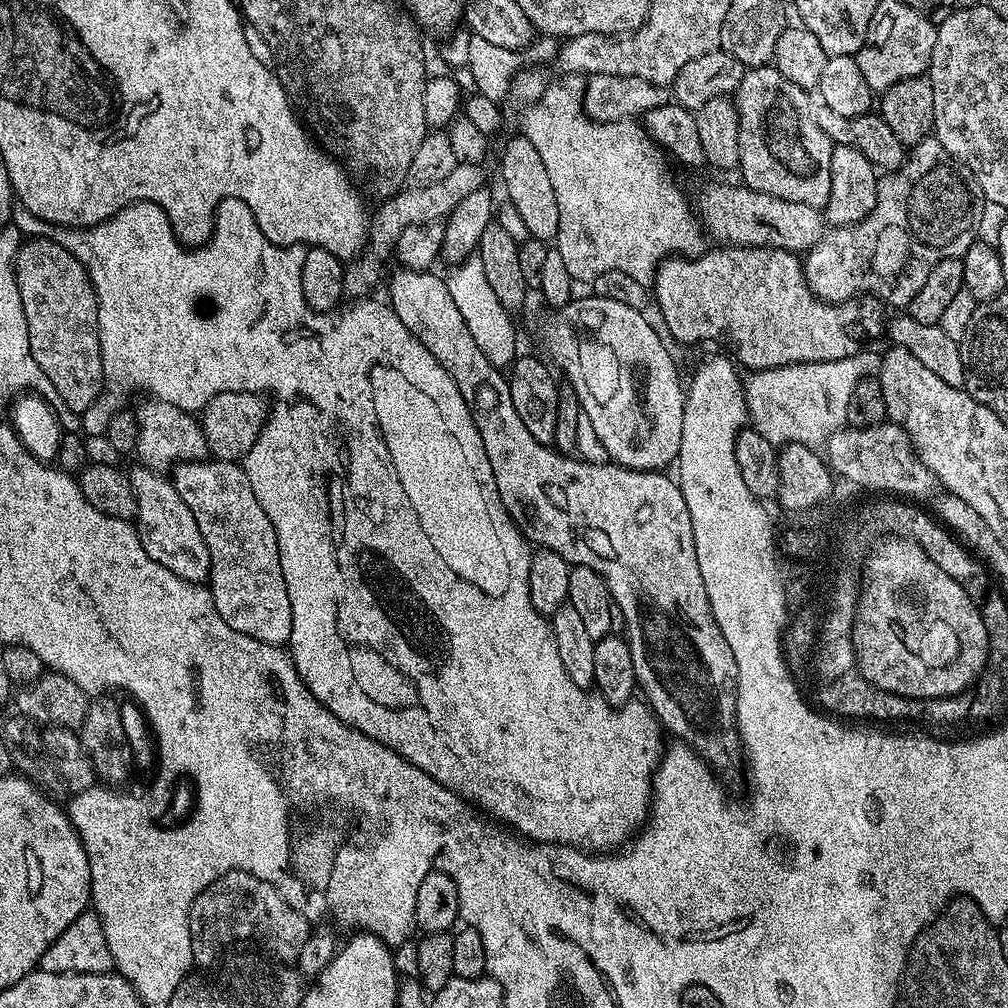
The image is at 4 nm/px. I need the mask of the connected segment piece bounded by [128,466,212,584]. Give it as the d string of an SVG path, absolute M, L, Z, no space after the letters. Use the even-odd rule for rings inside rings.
M136 466L136 469L128 472L128 481L136 499L134 527L139 532L142 546L150 554L150 558L166 566L166 570L178 574L178 578L192 584L207 581L212 574L210 550L206 550L202 530L198 530L198 522L194 522L190 506L182 502L182 494L178 494L171 479L155 468Z

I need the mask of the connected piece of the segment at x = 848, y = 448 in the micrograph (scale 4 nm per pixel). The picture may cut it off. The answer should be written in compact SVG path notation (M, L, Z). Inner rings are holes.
M891 422L869 428L839 428L826 445L826 463L837 477L845 476L850 483L860 488L873 488L876 492L931 497L938 488L936 475L920 460L920 455L912 447L912 440L899 424Z

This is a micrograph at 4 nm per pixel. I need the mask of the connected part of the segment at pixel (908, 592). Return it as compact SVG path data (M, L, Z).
M896 536L890 537L885 544L877 543L866 557L866 571L863 573L863 585L860 590L860 599L857 602L856 620L853 622L853 646L856 651L855 667L860 675L866 677L874 686L878 686L890 694L898 694L911 700L934 702L938 698L956 696L960 692L969 691L975 685L976 679L982 674L988 657L986 626L982 622L982 614L977 601L971 600L966 594L966 590L962 590L962 586L958 586L958 582L954 582L954 578L950 578L950 574L946 574L946 570L942 570L942 566L938 566L938 562L931 560L926 554L926 550L922 550L920 544L911 538Z

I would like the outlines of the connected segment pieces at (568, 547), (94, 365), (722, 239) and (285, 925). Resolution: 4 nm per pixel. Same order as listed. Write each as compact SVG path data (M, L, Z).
M397 267L396 273L388 280L387 303L402 318L402 326L430 350L430 354L454 378L454 386L462 394L470 414L474 418L474 426L478 426L478 434L482 438L482 446L486 446L486 458L490 458L490 470L494 474L494 486L498 490L498 498L502 498L502 506L506 514L516 523L517 528L524 535L524 539L529 545L536 548L549 548L562 558L566 558L569 566L581 564L590 570L594 570L606 582L614 602L620 608L620 613L624 615L623 631L626 633L626 639L630 646L630 658L634 658L634 674L639 691L644 691L643 699L646 701L656 719L660 721L665 729L673 732L673 737L679 738L683 743L689 744L696 753L703 758L713 769L736 768L742 764L742 745L740 743L740 733L736 731L736 679L738 678L738 666L736 665L736 656L730 650L722 630L718 630L718 622L712 617L710 610L710 598L706 598L706 582L702 582L702 570L698 570L698 554L694 550L694 526L690 526L690 510L686 510L686 498L682 498L682 490L675 479L672 480L663 471L659 472L639 472L633 468L624 468L620 464L611 462L592 463L572 454L557 452L555 447L547 444L539 444L526 430L522 418L518 418L518 410L514 410L514 402L510 398L510 386L508 385L507 375L501 369L495 368L486 358L486 354L474 342L474 334L470 334L470 326L466 326L466 318L462 318L462 310L454 306L454 298L450 298L447 279L443 275L435 276L435 271L415 272L412 268Z
M41 238L21 243L16 255L16 281L18 294L22 294L34 362L54 382L62 402L72 412L83 414L104 391L98 302L92 279L74 254L50 239Z
M708 184L694 196L694 208L698 213L699 223L703 231L713 236L720 246L734 248L781 248L797 254L807 253L813 248L826 231L826 220L821 209L806 206L803 202L786 202L786 198L774 198L774 194L762 194L747 186L735 188L732 184Z
M228 872L222 878L218 878L198 898L194 898L192 909L188 915L190 926L190 942L192 943L192 958L197 965L211 965L216 955L220 952L220 940L228 944L231 940L261 940L264 943L263 951L271 954L277 961L294 962L306 946L306 938L310 931L310 921L299 907L287 904L283 900L281 889L270 886L262 878L258 878L249 872Z

